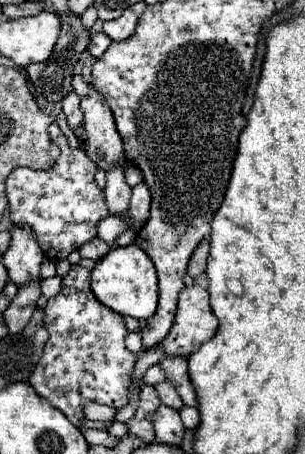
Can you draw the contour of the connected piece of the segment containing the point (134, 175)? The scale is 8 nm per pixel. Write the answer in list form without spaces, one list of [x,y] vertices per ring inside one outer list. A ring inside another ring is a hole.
[[[129,161],[125,163],[125,181],[129,187],[135,187],[139,181],[143,181],[143,173],[135,163],[129,163]]]

